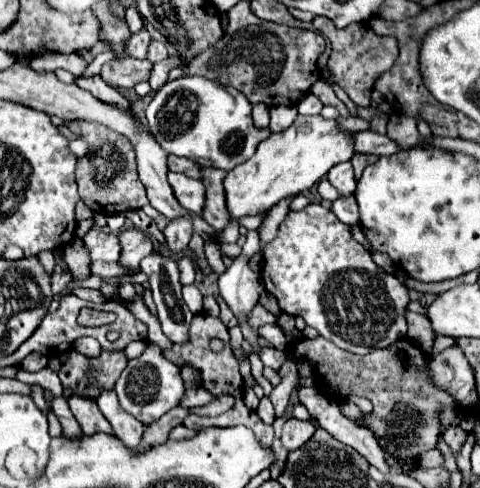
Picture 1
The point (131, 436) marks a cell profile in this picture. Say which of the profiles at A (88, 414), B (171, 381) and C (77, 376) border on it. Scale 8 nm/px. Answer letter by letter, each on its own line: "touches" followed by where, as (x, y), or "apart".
A: touches (105, 418)
B: touches (125, 409)
C: touches (103, 392)

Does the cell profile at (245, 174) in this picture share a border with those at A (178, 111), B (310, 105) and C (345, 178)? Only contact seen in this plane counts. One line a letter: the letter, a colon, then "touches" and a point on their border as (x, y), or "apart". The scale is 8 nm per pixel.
A: touches (252, 155)
B: touches (308, 115)
C: touches (336, 165)

